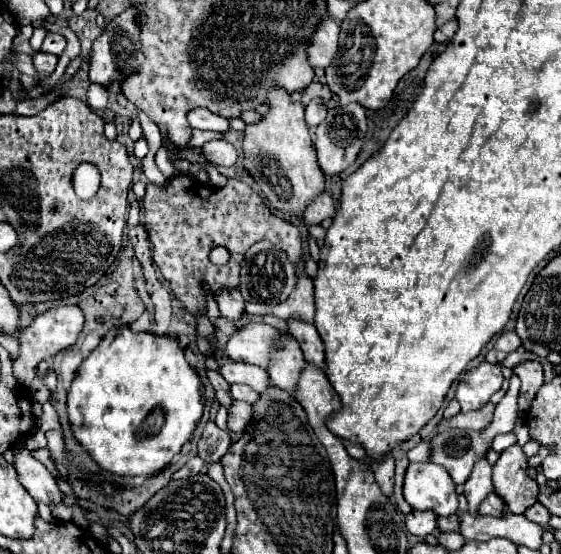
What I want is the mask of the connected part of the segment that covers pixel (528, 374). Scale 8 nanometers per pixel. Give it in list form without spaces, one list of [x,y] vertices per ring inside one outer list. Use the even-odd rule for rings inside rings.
[[[521,362],[513,368],[513,372],[521,378],[521,392],[517,404],[519,404],[519,416],[523,418],[531,408],[531,402],[539,386],[543,384],[543,366],[539,362]]]

